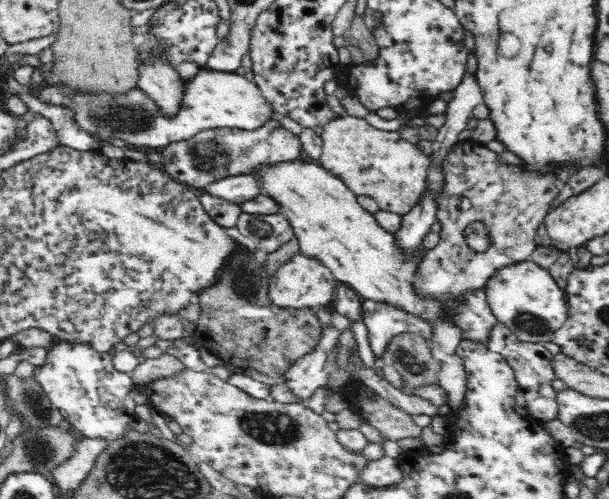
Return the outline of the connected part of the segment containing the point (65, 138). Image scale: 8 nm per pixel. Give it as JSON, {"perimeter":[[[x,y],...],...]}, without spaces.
{"perimeter":[[[19,93],[18,96],[28,106],[29,110],[51,120],[60,145],[72,147],[77,151],[93,151],[98,153],[105,144],[103,141],[94,139],[87,131],[76,126],[73,114],[61,106],[43,104],[30,93]]]}

